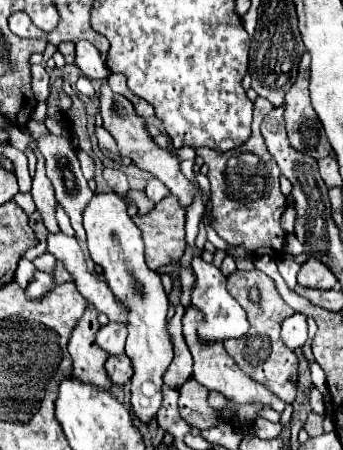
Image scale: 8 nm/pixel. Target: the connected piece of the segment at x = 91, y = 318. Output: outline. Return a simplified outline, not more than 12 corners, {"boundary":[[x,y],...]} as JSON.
{"boundary":[[87,305],[69,341],[75,379],[109,391],[109,353],[95,343],[97,309]]}

